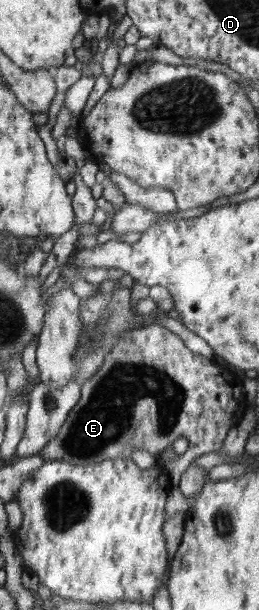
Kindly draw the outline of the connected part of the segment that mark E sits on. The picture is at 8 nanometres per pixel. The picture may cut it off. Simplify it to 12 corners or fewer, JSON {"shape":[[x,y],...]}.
{"shape":[[152,321],[127,331],[38,454],[221,451],[227,374]]}

